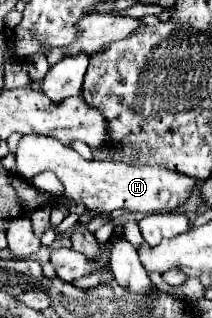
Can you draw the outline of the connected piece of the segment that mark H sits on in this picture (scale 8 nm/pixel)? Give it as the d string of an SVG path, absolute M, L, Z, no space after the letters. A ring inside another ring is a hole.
M22 136L16 148L16 164L18 174L26 180L32 180L44 170L52 170L66 186L68 198L98 212L112 212L118 208L142 214L172 212L190 196L196 184L196 180L164 166L130 166L110 160L84 160L76 150L64 148L58 140L46 136Z

